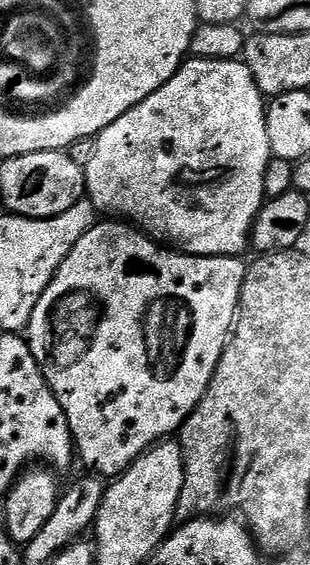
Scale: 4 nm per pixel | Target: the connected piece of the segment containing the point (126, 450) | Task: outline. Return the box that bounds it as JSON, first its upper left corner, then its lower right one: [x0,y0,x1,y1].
[26,219,248,479]

